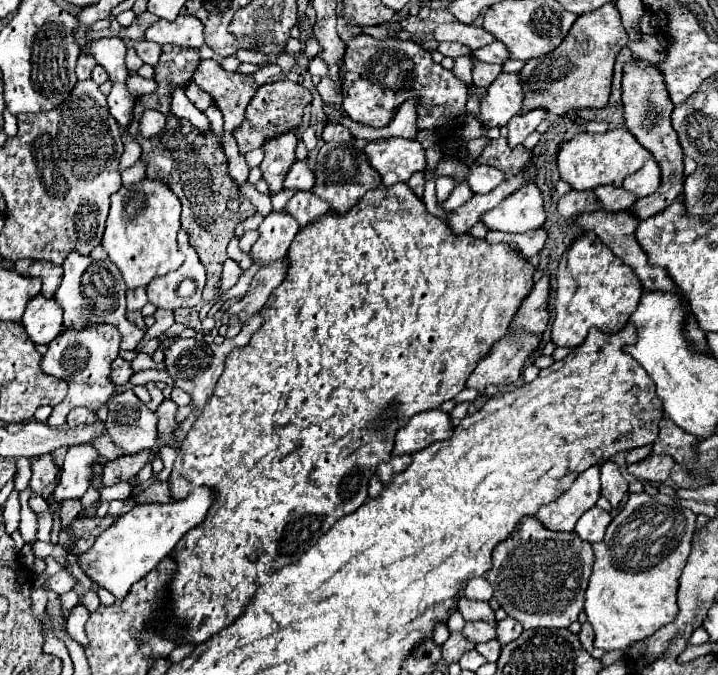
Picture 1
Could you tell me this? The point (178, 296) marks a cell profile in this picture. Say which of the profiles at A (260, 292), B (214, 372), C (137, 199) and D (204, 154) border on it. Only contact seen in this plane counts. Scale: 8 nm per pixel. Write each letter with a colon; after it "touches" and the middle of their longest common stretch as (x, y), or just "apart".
A: apart
B: apart
C: touches (170, 270)
D: touches (203, 266)

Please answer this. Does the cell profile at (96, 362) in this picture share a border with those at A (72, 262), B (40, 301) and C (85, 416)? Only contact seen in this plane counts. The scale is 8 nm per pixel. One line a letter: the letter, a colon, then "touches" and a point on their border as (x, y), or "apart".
A: touches (100, 323)
B: touches (56, 336)
C: touches (76, 408)

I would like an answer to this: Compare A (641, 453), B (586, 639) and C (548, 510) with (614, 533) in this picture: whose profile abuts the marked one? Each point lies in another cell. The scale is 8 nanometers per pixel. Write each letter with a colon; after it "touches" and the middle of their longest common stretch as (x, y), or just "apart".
A: apart
B: touches (593, 632)
C: apart

